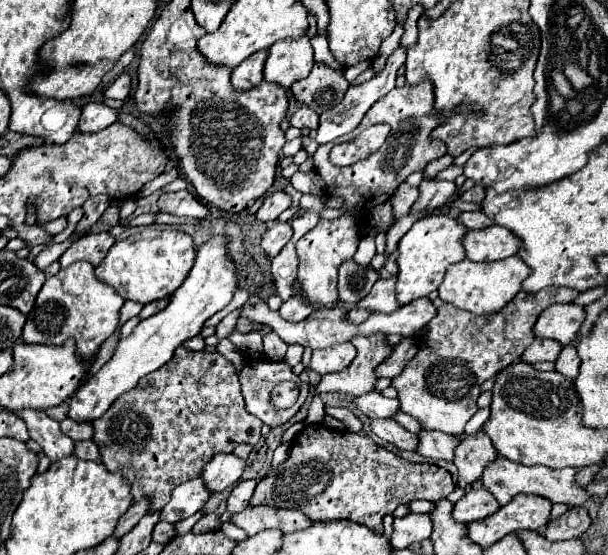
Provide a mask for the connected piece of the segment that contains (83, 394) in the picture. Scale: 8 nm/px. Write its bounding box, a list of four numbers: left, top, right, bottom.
[68,236,236,422]

